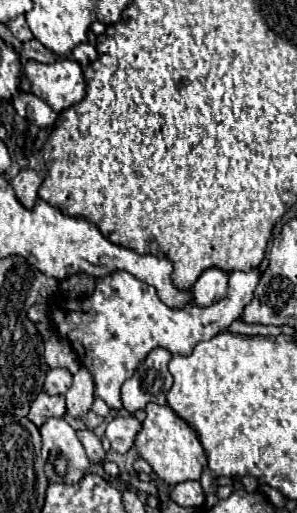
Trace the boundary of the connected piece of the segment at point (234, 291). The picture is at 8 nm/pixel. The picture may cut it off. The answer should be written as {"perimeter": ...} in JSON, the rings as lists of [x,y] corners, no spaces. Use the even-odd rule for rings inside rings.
{"perimeter":[[[251,269],[247,273],[233,271],[229,275],[229,291],[225,299],[211,307],[189,303],[181,311],[175,311],[157,297],[157,291],[151,285],[135,279],[127,271],[117,271],[105,279],[97,279],[95,293],[87,297],[87,301],[61,301],[59,297],[51,301],[49,313],[53,325],[59,327],[57,333],[73,343],[73,351],[79,355],[79,361],[93,371],[95,395],[111,409],[121,409],[121,385],[129,375],[133,375],[151,349],[165,347],[173,355],[191,355],[197,343],[211,339],[241,317],[245,305],[253,299],[259,277],[259,269]],[[97,295],[103,295],[99,303]]]}

